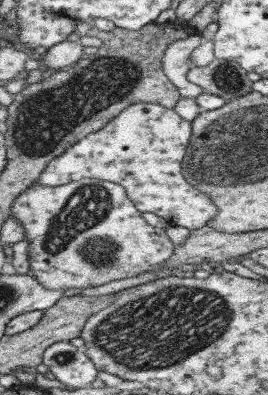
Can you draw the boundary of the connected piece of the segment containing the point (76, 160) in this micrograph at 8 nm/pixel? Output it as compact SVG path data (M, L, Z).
M137 103L125 107L103 128L88 134L58 158L48 162L36 182L42 186L56 187L92 177L118 183L127 191L127 196L135 203L136 209L141 214L155 213L174 227L200 229L208 225L216 215L217 209L210 197L188 182L182 172L184 157L192 136L194 136L193 123L184 120L173 109L164 104Z

